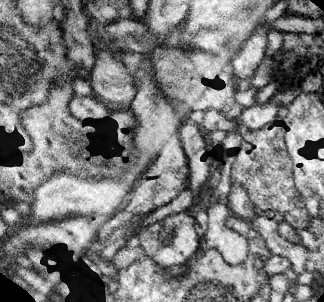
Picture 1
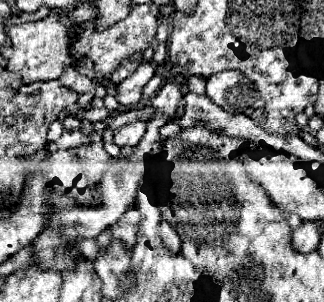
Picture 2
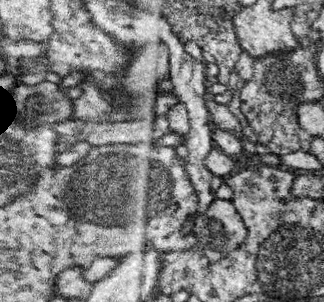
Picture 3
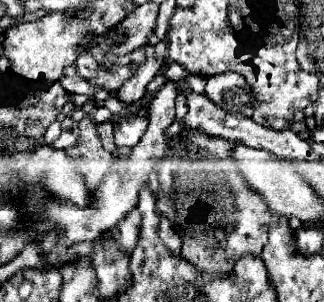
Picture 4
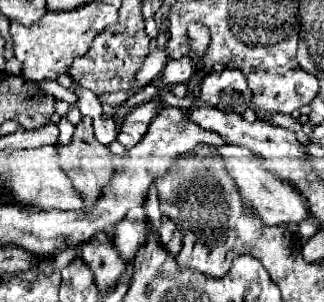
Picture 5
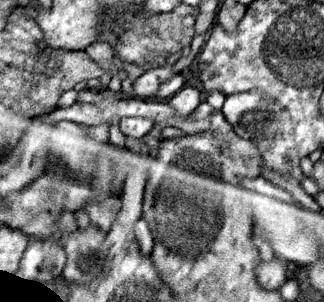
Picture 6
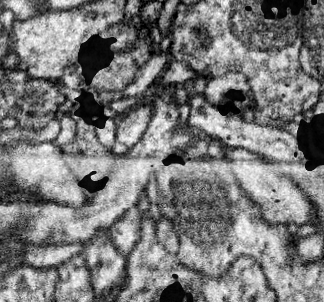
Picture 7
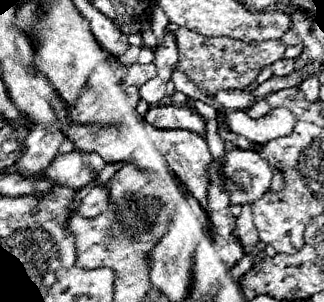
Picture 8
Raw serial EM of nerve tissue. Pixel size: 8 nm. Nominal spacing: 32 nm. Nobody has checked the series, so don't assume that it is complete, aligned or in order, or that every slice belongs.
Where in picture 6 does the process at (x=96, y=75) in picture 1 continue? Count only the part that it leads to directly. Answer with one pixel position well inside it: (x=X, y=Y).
(x=102, y=214)

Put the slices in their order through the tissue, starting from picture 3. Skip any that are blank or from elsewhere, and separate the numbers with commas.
3, 6, 2, 4, 7, 5, 8, 1

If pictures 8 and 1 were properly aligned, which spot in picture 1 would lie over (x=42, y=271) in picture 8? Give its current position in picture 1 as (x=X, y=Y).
(x=5, y=85)

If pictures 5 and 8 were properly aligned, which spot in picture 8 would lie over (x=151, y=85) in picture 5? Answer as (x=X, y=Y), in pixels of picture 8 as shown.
(x=213, y=108)

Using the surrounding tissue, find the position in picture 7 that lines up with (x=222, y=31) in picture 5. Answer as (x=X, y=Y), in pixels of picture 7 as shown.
(x=225, y=33)

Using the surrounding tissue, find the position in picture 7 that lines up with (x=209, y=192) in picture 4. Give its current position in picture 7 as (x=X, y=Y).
(x=208, y=193)

